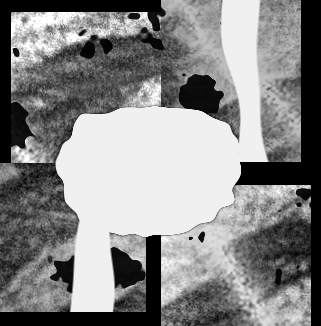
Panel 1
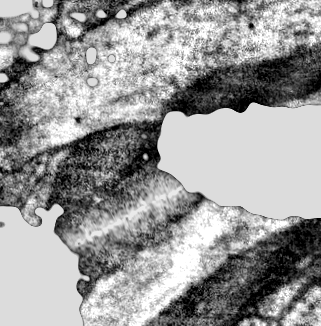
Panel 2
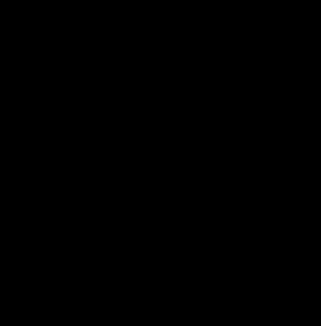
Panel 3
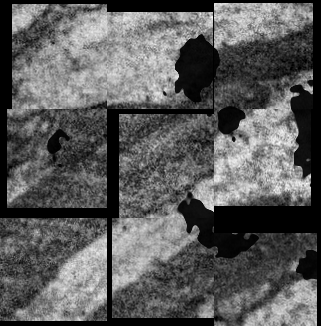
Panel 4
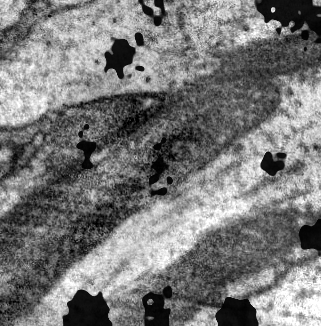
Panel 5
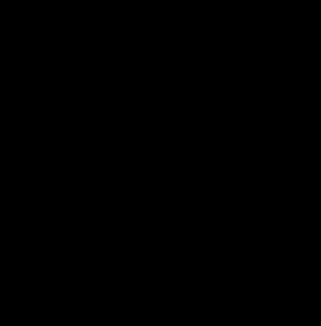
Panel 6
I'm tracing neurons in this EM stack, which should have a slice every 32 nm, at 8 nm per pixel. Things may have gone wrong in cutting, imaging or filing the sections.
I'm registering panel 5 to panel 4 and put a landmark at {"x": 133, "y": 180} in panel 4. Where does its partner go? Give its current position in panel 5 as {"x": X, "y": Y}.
{"x": 122, "y": 175}

